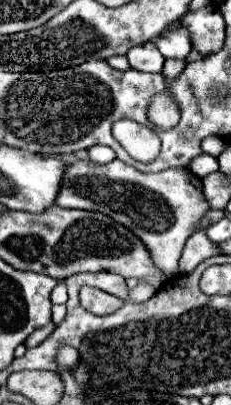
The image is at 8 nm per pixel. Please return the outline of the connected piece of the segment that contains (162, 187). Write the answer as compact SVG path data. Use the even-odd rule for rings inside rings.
M119 159L107 165L85 161L67 165L55 205L99 211L125 225L143 241L155 267L159 267L167 277L179 273L177 261L181 257L183 245L193 233L193 227L209 209L203 199L201 179L195 179L195 175L191 175L191 171L185 167L171 167L161 173L141 173Z

